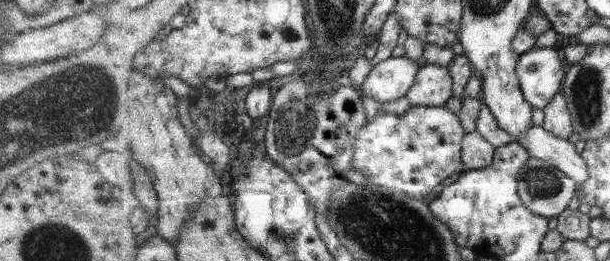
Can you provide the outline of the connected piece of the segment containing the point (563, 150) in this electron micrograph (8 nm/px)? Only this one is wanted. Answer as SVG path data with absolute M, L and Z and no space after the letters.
M545 124L529 127L529 131L519 135L516 141L521 142L531 156L563 170L579 185L591 177L589 166L582 154L577 153L574 143L553 135L553 131L549 131Z

